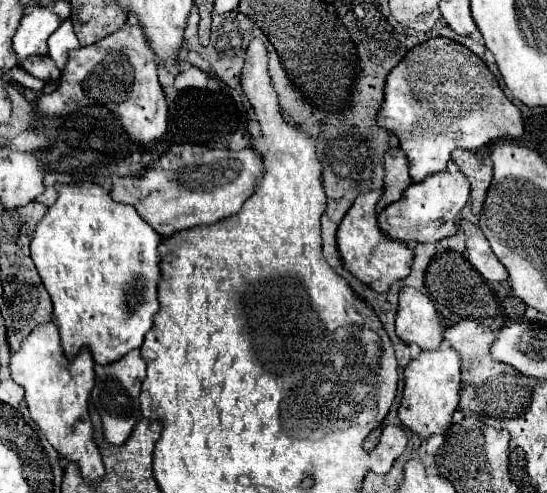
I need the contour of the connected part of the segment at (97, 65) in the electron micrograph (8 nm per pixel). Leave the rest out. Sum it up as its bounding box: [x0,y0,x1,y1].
[35,19,167,147]

